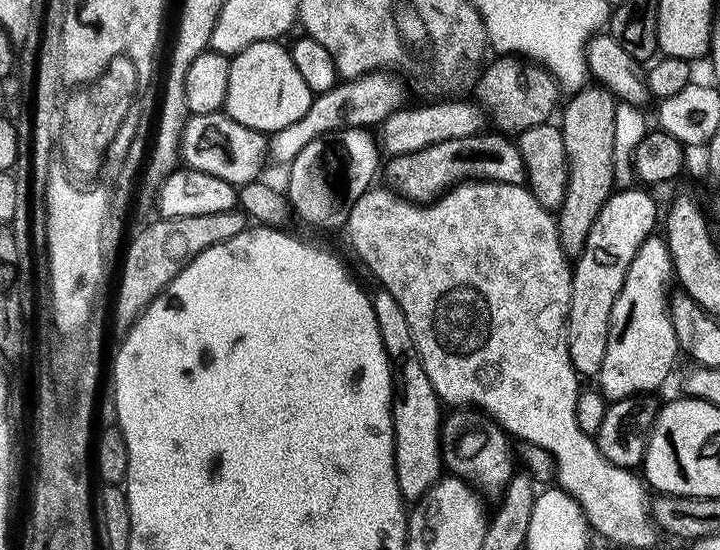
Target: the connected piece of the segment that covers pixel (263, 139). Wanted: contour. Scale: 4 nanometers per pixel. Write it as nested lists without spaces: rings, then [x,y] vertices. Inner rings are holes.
[[[223,111],[201,116],[189,115],[180,135],[179,159],[187,167],[225,179],[235,186],[250,184],[253,180],[261,179],[264,160],[266,164],[269,159],[268,141],[265,133],[234,122],[234,118]]]

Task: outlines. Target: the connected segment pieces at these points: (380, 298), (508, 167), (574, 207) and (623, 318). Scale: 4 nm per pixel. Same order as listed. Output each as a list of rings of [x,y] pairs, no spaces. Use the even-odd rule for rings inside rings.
[[[383,290],[371,293],[374,318],[378,318],[378,334],[382,334],[382,346],[392,367],[392,422],[394,424],[394,462],[398,490],[405,501],[415,502],[429,492],[441,479],[440,456],[442,457],[442,427],[440,428],[440,396],[430,386],[426,370],[418,358],[414,346],[414,334],[410,334],[410,322],[398,306],[398,298]]]
[[[496,130],[462,138],[450,138],[437,144],[426,145],[413,153],[391,157],[382,168],[387,187],[413,203],[431,203],[443,196],[449,188],[465,182],[491,182],[493,184],[524,184],[524,163],[520,145],[515,139]]]
[[[585,86],[573,91],[569,96],[572,97],[569,100],[567,97],[558,116],[558,127],[568,158],[568,185],[566,198],[560,204],[556,216],[556,229],[558,238],[562,242],[562,250],[568,257],[575,258],[586,246],[586,234],[590,234],[590,226],[594,226],[594,218],[598,218],[598,210],[602,210],[602,206],[614,191],[616,117],[614,97],[607,88]]]
[[[663,235],[648,236],[646,242],[638,246],[638,254],[634,254],[634,262],[630,262],[630,270],[626,270],[626,282],[622,282],[622,290],[618,290],[614,310],[610,310],[606,358],[602,358],[598,377],[598,388],[609,401],[643,392],[652,394],[657,391],[655,388],[667,382],[680,352],[670,316],[670,289],[673,284],[668,243]]]

